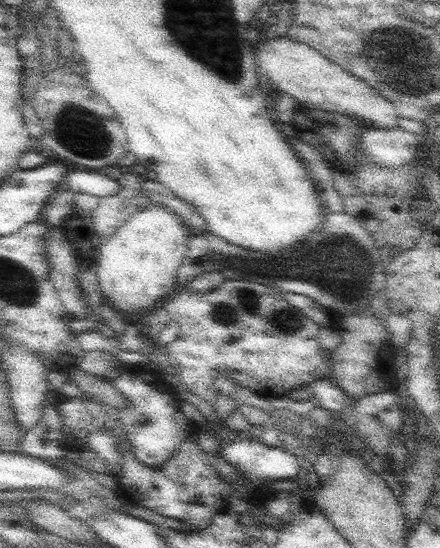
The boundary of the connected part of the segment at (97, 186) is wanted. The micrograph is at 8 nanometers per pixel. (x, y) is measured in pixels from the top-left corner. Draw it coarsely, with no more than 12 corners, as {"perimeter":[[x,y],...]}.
{"perimeter":[[70,172],[66,188],[100,198],[117,193],[119,180],[100,172]]}

